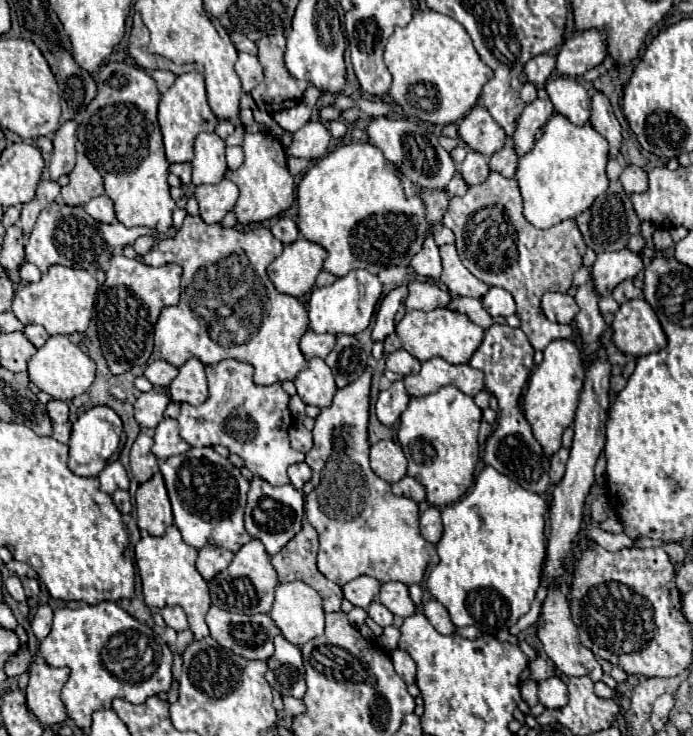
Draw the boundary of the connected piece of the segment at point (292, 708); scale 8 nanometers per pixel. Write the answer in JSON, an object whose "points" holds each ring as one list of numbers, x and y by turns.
{"points":[[282,697,282,701,284,701,284,711,286,711,286,715,290,715,290,717,300,715,300,713,306,711,300,699,294,699,294,697]]}

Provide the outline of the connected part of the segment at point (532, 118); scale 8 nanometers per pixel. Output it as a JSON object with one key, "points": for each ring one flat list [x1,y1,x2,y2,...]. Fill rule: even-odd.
{"points":[[536,99,534,103,524,107,524,111,518,119,516,133,512,135,514,149,518,155,524,155,526,151,532,149,536,131,546,125,546,121,552,117,552,113,554,113,554,105,550,103,550,99]]}

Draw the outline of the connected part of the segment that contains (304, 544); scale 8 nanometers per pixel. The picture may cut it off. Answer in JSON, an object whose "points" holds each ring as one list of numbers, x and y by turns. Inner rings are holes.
{"points":[[304,521,304,525,302,525,302,531,298,533,298,535,294,535,282,549,280,549,280,553,276,553,274,557,272,557,272,565,274,565,274,569,276,569,276,573,278,573,278,579,284,583,284,581,294,581,294,579,300,579,300,581,304,581,304,583,308,583,310,587,314,587,318,593,320,593,320,597,322,597,322,601,324,601,324,611,340,611,340,603,342,603,342,589,334,583,334,581,330,581,330,579,326,579,320,571,318,571,318,567,316,567,316,551,318,551,318,533,316,533,316,529,308,523,308,521]]}

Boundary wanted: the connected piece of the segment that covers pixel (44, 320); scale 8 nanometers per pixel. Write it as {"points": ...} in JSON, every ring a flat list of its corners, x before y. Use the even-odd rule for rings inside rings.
{"points":[[52,265,38,283,28,283,14,295,12,311,20,319,20,323,24,323,24,325,38,323,50,335,84,333,92,319,96,289,98,289,98,283,96,283,94,275,90,275,88,271]]}

